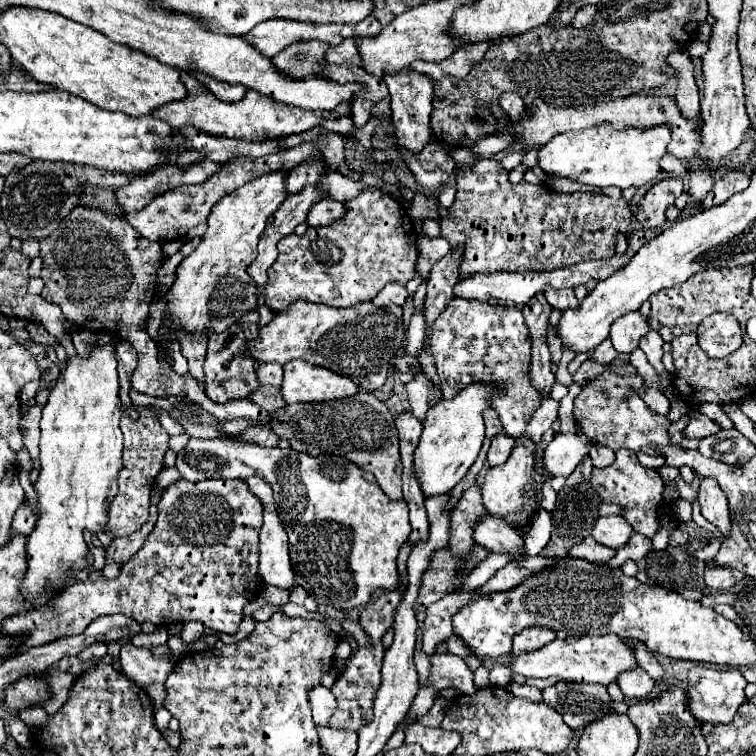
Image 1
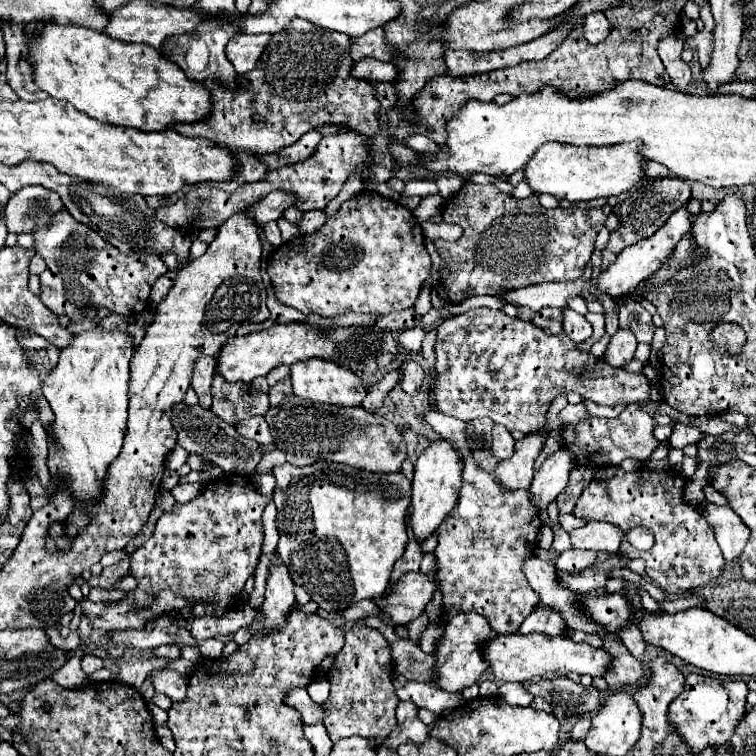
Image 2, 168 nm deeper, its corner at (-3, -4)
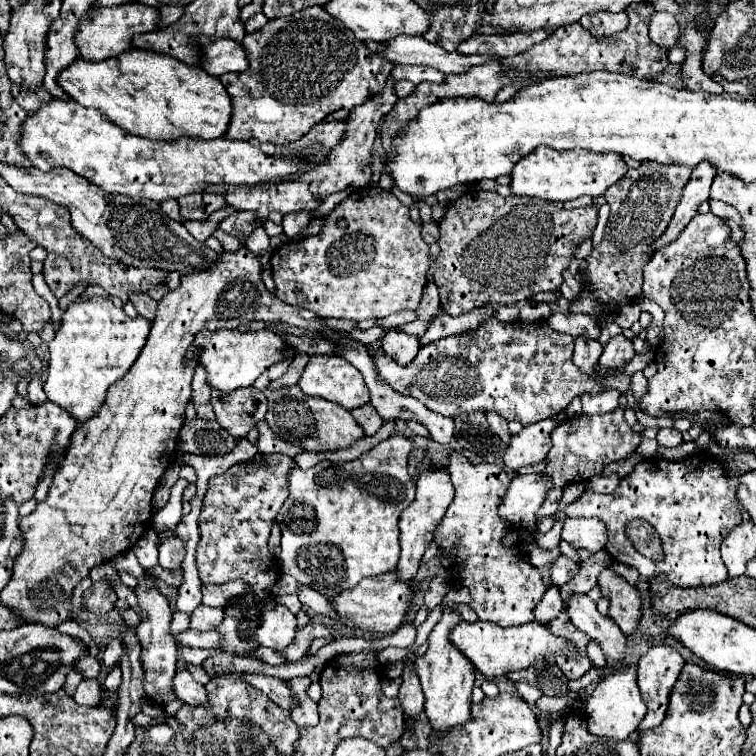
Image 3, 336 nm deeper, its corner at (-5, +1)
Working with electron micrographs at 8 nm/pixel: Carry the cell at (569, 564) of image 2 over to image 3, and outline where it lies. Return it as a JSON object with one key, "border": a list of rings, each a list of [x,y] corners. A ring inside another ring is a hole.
{"border":[[[561,555],[549,565],[549,579],[555,587],[563,587],[565,583],[569,583],[569,579],[573,579],[577,571],[579,571],[577,565],[569,557]]]}

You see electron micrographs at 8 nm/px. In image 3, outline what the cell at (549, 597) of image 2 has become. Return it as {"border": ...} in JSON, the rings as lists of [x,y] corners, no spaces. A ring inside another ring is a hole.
{"border":[[[577,595],[575,599],[569,601],[569,617],[577,629],[587,633],[591,639],[595,639],[601,645],[607,663],[623,659],[625,635],[613,623],[613,619],[603,617],[597,611],[595,603],[587,595]]]}

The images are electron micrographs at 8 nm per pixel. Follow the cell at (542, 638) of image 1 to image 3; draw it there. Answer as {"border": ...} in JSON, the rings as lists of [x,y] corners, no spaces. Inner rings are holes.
{"border":[[[549,587],[545,591],[545,595],[541,597],[541,603],[537,605],[535,617],[537,617],[539,623],[549,623],[549,621],[553,621],[557,617],[561,607],[563,607],[563,603],[561,603],[561,597],[559,597],[559,589]]]}

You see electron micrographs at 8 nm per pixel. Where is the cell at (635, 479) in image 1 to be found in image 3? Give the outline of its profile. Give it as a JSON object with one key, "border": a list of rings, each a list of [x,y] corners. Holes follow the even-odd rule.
{"border":[[[707,451],[695,453],[683,461],[669,461],[669,459],[655,457],[649,461],[639,461],[635,465],[635,469],[631,471],[631,475],[621,479],[621,483],[613,495],[597,495],[593,491],[585,491],[581,499],[577,499],[575,503],[571,503],[567,507],[567,517],[601,519],[605,523],[607,535],[609,535],[605,551],[611,555],[613,561],[637,569],[643,577],[651,577],[653,573],[661,571],[667,575],[667,579],[671,583],[675,583],[679,587],[715,585],[715,583],[723,583],[725,577],[729,577],[725,571],[723,559],[719,555],[719,547],[721,547],[721,541],[729,535],[729,531],[741,523],[741,503],[737,499],[737,487],[739,487],[739,479],[729,477],[727,469],[721,465],[721,461],[713,455],[709,455]],[[623,517],[641,517],[655,527],[655,531],[659,533],[659,537],[663,541],[663,551],[665,551],[663,561],[659,561],[659,563],[649,561],[643,555],[637,555],[637,551],[633,549],[631,543],[623,541]]]}

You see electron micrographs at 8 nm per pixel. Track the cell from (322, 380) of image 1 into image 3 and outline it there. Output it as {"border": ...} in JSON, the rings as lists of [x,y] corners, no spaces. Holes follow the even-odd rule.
{"border":[[[313,355],[307,363],[301,379],[299,379],[299,387],[307,395],[323,397],[327,401],[333,401],[333,403],[345,407],[347,411],[351,411],[355,407],[363,407],[369,403],[369,389],[365,387],[361,373],[345,359],[333,357],[333,355]]]}

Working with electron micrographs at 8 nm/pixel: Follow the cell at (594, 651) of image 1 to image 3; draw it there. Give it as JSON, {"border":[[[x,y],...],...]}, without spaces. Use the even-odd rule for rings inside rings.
{"border":[[[461,621],[451,629],[449,641],[487,679],[501,677],[501,675],[507,675],[511,671],[521,671],[521,669],[529,667],[533,661],[537,661],[539,657],[545,657],[547,653],[555,653],[555,651],[573,653],[573,647],[569,647],[569,643],[565,643],[565,639],[561,639],[557,635],[551,635],[551,631],[537,621],[517,625],[517,627],[501,627],[501,625],[483,623],[483,621],[471,621],[471,623]]]}

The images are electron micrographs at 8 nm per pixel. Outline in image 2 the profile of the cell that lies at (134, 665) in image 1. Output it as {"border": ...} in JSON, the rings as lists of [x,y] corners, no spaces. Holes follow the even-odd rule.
{"border":[[[169,668],[153,670],[149,678],[151,678],[155,692],[167,694],[173,702],[183,700],[183,696],[187,694],[187,678],[181,676],[177,670],[169,670]]]}

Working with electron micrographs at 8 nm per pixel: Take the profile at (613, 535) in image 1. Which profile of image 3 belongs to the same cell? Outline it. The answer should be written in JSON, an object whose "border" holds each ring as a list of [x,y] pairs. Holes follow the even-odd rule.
{"border":[[[567,517],[563,521],[561,539],[575,549],[587,549],[597,553],[605,547],[605,525],[599,519]]]}

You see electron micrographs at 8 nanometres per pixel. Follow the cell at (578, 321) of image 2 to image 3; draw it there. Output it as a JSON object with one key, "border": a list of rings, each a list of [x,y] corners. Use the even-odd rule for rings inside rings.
{"border":[[[577,337],[577,339],[575,339],[573,363],[575,363],[583,373],[591,375],[591,373],[597,371],[597,363],[599,363],[601,353],[603,353],[601,343],[591,341],[591,339],[587,339],[587,337]]]}

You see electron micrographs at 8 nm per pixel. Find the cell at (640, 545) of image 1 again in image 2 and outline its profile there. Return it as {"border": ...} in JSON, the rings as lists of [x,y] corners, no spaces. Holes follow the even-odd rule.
{"border":[[[611,554],[601,566],[589,566],[581,572],[561,572],[557,570],[557,582],[561,586],[567,586],[579,594],[589,592],[589,590],[597,590],[603,588],[609,580],[609,574],[613,570],[613,566],[619,562],[619,566],[627,566],[631,560],[625,554]]]}

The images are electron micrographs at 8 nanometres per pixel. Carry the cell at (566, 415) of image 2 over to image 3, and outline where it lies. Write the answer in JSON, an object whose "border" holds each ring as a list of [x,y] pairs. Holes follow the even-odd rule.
{"border":[[[609,389],[609,391],[601,391],[601,393],[585,393],[585,395],[581,395],[583,413],[585,415],[603,415],[603,413],[615,411],[619,407],[619,397],[621,397],[621,391],[617,391],[617,389]]]}

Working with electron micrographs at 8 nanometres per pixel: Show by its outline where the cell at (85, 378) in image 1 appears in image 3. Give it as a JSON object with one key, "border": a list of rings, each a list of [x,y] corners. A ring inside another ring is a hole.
{"border":[[[79,297],[63,313],[61,325],[55,331],[55,339],[49,343],[51,359],[43,387],[49,401],[65,407],[77,421],[95,415],[105,401],[109,385],[121,379],[139,357],[149,329],[149,319],[141,315],[129,317],[109,297]]]}

